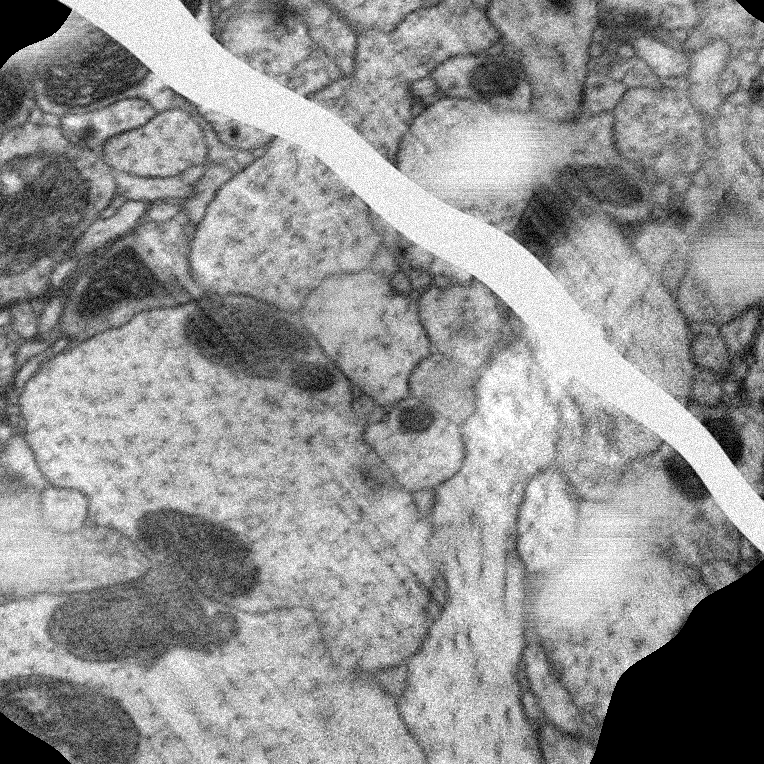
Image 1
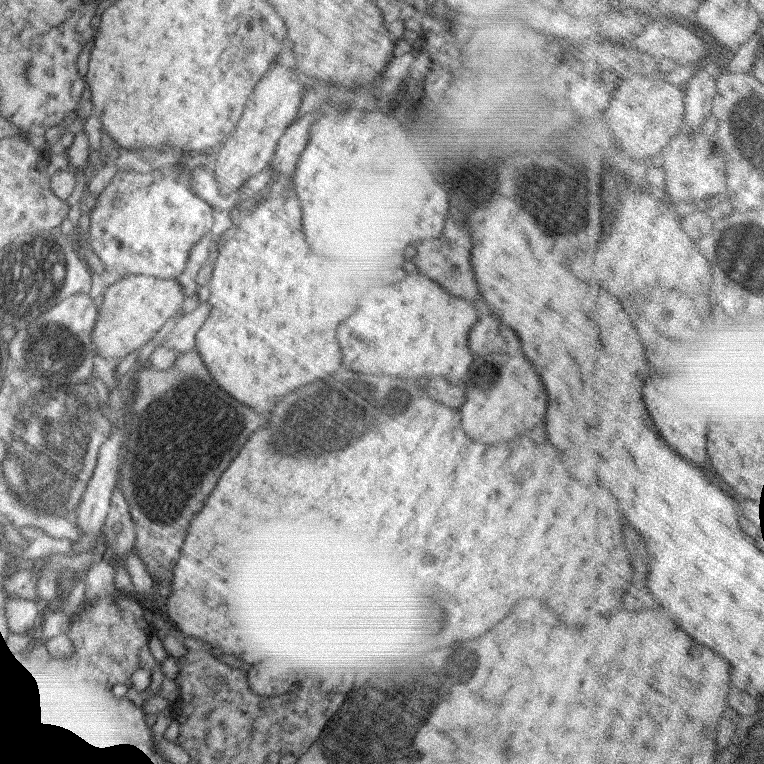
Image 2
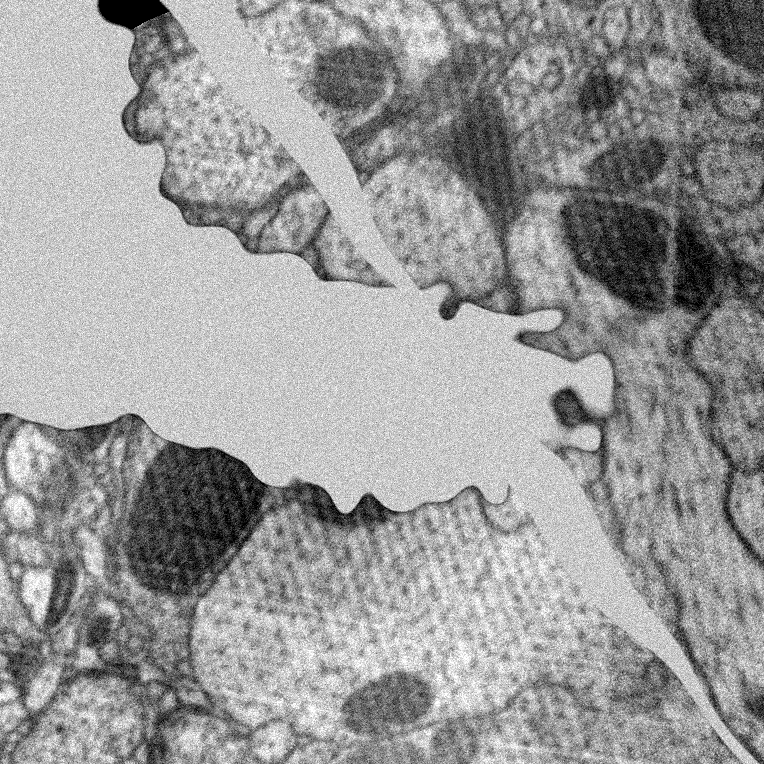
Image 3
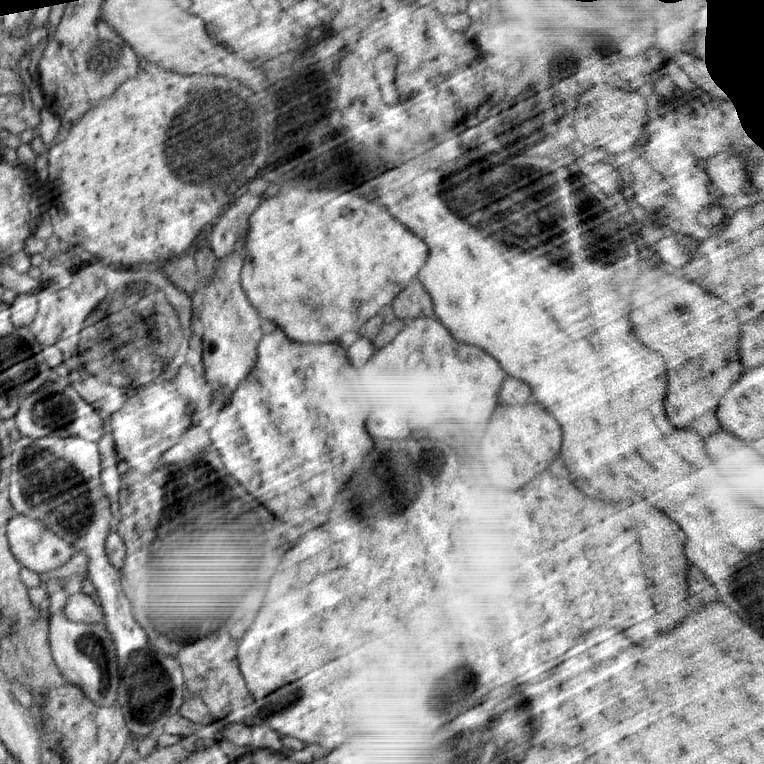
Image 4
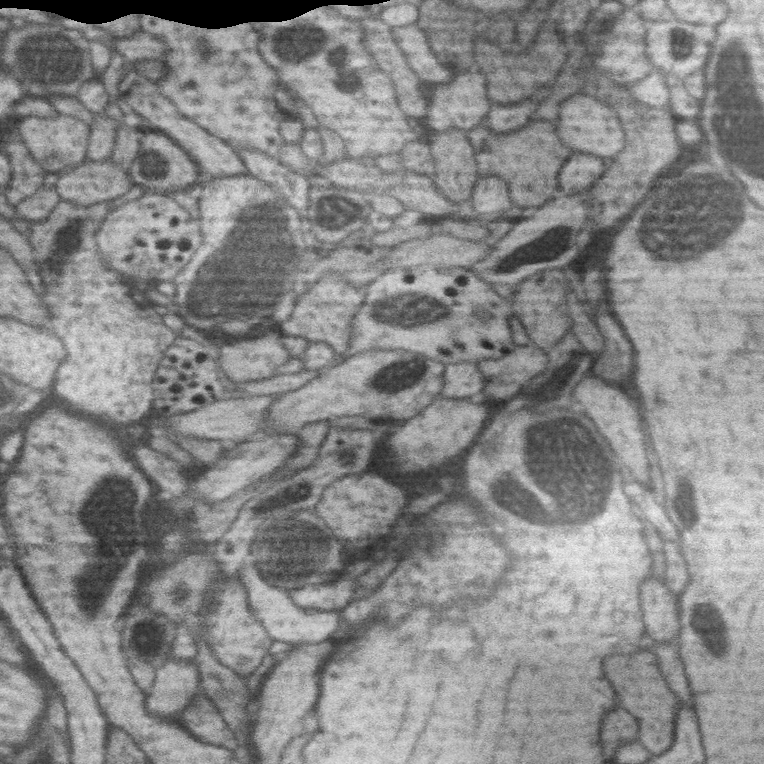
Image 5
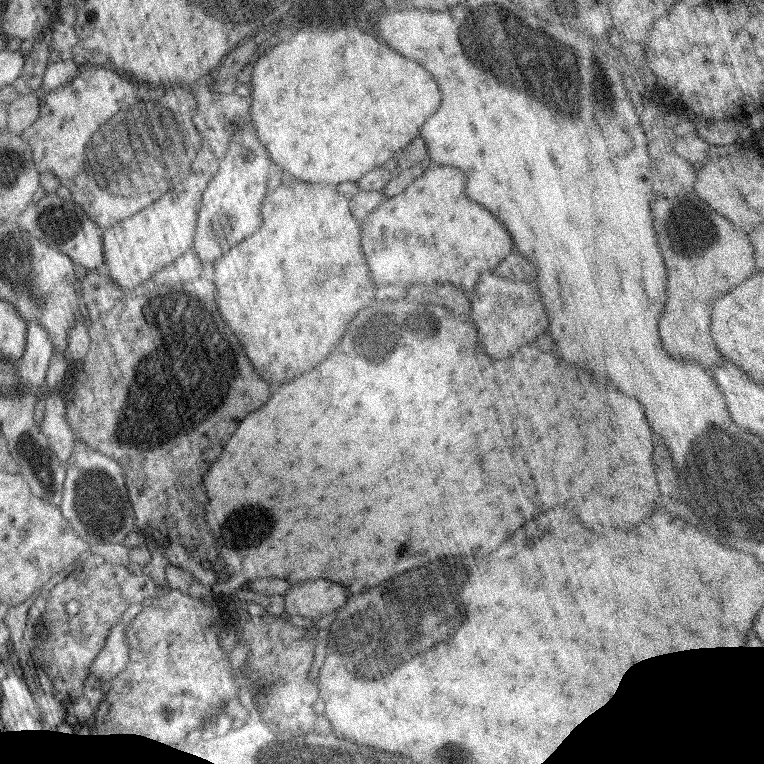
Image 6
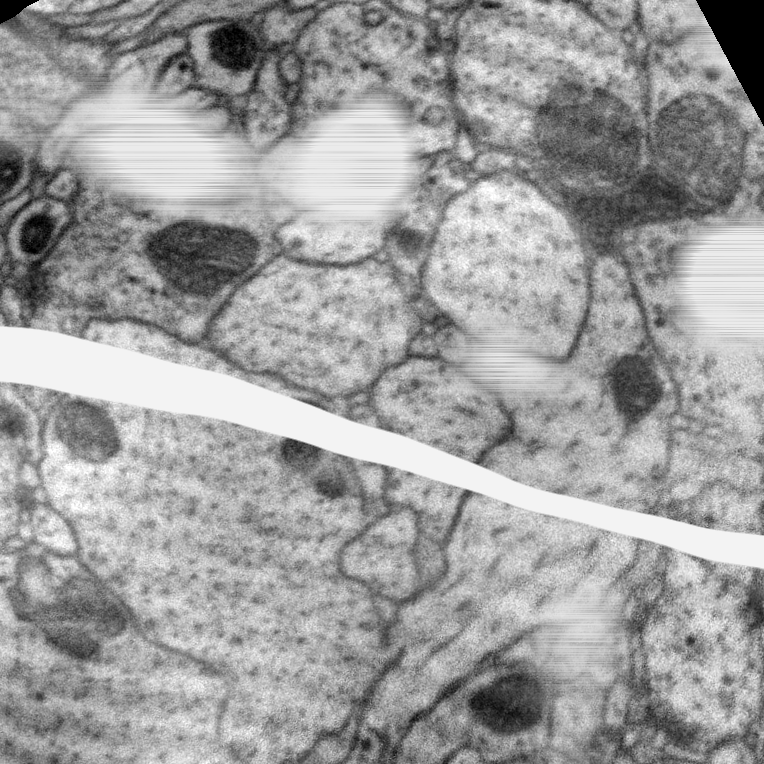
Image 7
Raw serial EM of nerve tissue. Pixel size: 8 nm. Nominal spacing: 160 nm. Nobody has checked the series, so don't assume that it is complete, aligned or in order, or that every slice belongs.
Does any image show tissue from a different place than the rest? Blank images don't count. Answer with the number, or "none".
5

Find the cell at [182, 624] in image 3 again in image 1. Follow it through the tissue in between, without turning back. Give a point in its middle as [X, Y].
[147, 269]

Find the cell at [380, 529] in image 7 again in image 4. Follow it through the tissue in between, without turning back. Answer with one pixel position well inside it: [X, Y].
[521, 442]

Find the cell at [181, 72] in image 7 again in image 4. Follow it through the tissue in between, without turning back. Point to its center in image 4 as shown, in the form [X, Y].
[34, 546]

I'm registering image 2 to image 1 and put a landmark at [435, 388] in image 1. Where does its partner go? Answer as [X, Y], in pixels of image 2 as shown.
[491, 339]

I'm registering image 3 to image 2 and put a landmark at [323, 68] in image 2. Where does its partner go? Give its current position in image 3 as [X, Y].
[413, 110]

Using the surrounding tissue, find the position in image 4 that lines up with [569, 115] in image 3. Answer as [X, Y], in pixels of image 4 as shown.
[434, 113]

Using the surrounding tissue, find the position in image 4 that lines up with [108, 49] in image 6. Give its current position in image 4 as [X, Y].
[88, 238]

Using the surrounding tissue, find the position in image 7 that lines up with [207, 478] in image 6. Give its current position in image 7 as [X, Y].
[113, 311]

